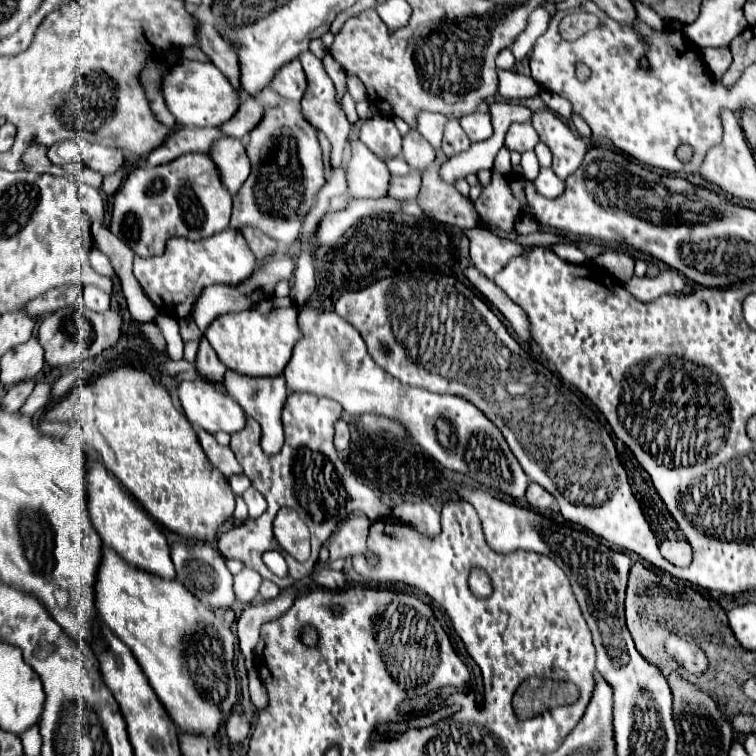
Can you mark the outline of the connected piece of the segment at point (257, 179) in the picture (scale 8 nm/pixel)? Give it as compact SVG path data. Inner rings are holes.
M283 101L279 107L267 109L257 127L251 129L245 151L251 161L251 175L233 197L231 227L251 225L281 245L293 245L317 191L325 183L317 129L303 117L299 103Z

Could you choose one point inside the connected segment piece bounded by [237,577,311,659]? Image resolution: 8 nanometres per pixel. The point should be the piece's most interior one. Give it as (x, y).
(253, 616)

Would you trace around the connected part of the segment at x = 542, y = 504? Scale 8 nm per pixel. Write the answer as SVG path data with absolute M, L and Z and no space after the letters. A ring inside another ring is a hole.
M531 481L529 487L527 487L525 499L527 499L527 503L529 503L533 509L537 509L537 511L545 511L545 509L549 509L551 503L553 503L553 495L551 495L547 489L543 489L541 485L533 483L533 481Z

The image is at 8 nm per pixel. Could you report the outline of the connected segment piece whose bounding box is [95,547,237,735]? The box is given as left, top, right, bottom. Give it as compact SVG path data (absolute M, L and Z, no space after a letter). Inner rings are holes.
M107 547L101 551L103 557L95 583L99 619L133 651L175 725L181 731L213 735L237 701L237 677L233 671L235 635L229 625L177 579L147 575L147 571L123 563L115 551L107 551Z

